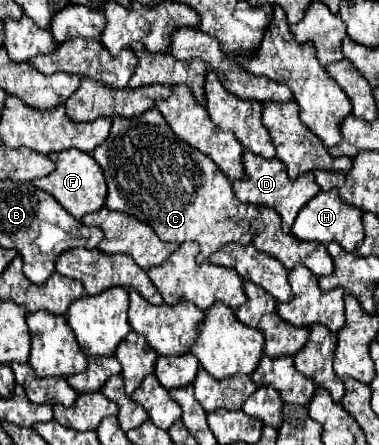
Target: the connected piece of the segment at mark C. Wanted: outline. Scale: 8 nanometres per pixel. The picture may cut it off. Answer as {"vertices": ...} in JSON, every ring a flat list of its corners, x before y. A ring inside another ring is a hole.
{"vertices":[[156,107,132,119,114,115,108,139,94,149,92,157,102,167,106,177,108,185,106,207,112,211,128,213,138,221,152,225,152,229,162,241,176,241,176,243,196,241,200,245,198,263,206,261,214,251,218,251,218,247,226,243,238,243,238,245,252,243,252,235,258,225,258,207,238,201,234,197,232,183,216,167,216,163,198,149,184,143,178,135,174,135,164,117,156,111]]}

